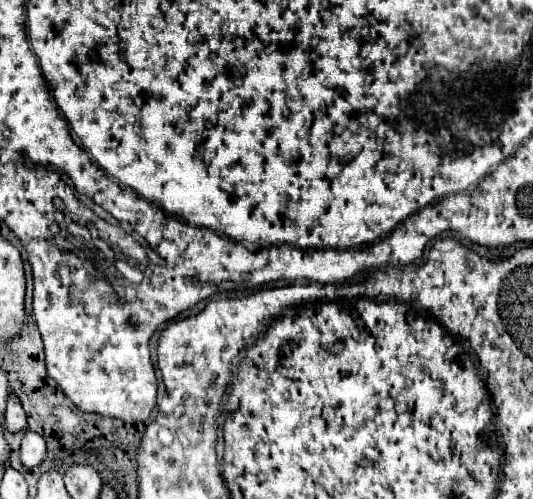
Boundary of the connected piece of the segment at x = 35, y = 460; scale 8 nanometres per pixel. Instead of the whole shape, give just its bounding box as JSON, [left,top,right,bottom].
[20,431,46,469]

